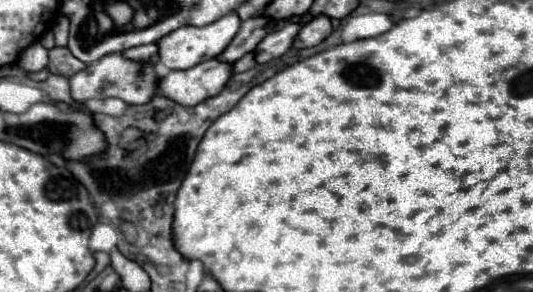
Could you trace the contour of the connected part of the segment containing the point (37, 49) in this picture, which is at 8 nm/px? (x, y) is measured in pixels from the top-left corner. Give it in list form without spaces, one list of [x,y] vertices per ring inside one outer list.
[[[39,41],[25,47],[17,59],[17,65],[25,71],[43,71],[47,67],[47,49]]]

